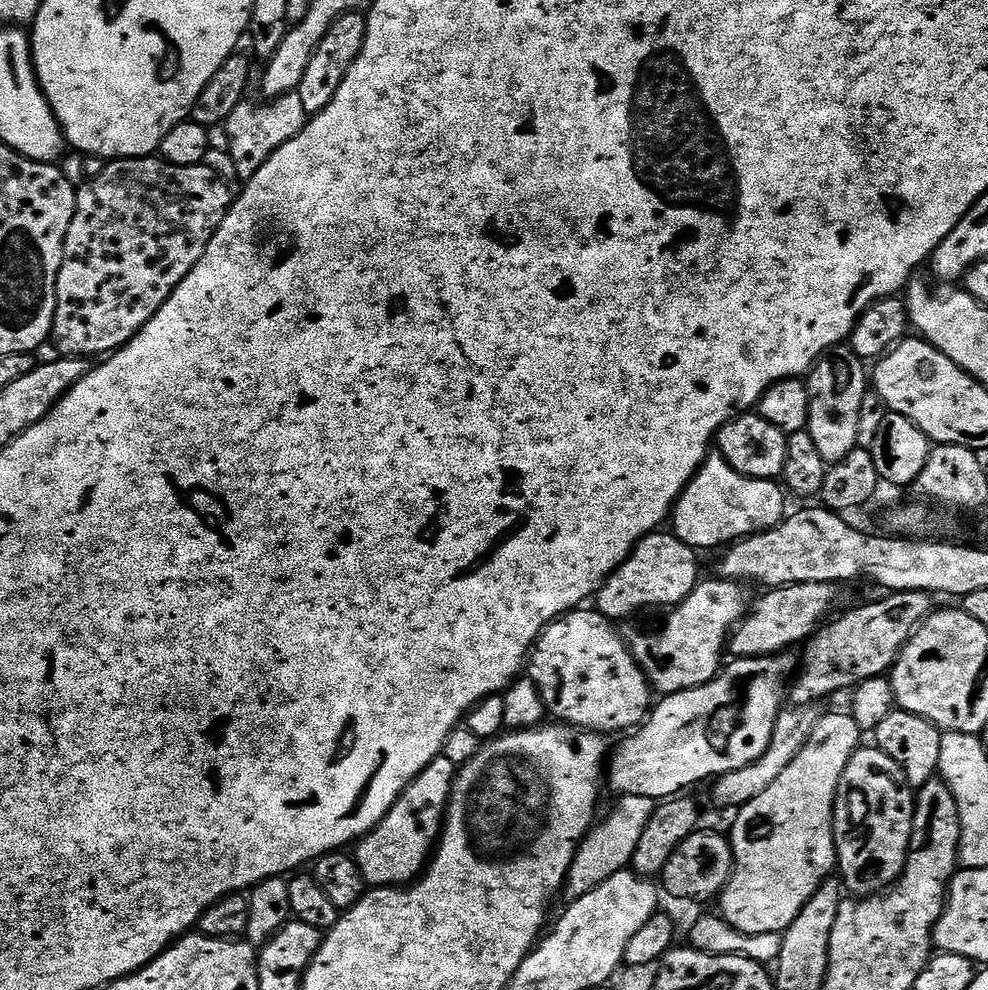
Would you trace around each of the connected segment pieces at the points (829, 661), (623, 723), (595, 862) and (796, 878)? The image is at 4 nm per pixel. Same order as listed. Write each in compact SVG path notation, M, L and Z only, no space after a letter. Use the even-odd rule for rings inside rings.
M894 592L885 597L861 608L852 608L845 616L837 615L803 645L804 661L798 664L800 677L790 688L793 705L816 704L835 692L847 693L857 684L883 676L891 669L906 642L925 618L932 615L934 605L933 597L927 592Z
M573 610L555 620L536 639L526 665L526 676L538 686L542 702L557 721L583 728L585 732L624 732L635 730L648 719L653 707L654 689L648 683L640 664L632 656L625 637L616 633L617 625L602 613L589 610Z
M621 795L619 800L620 805L604 822L602 820L597 823L576 849L568 871L568 879L565 880L562 889L563 895L568 895L569 901L590 894L590 890L602 886L606 878L625 871L631 865L634 850L638 850L638 842L642 839L642 830L646 830L650 818L656 813L657 801L626 795Z
M825 711L821 715L818 726L814 726L814 734L810 734L806 746L802 746L802 750L798 750L798 758L794 758L794 762L790 762L790 766L786 766L786 770L782 770L781 776L763 794L758 794L758 798L746 802L735 813L736 821L732 824L732 832L730 831L734 857L732 877L728 879L728 885L724 887L723 892L718 897L719 915L723 916L730 926L734 926L734 930L738 930L742 934L774 934L775 932L783 934L792 925L794 918L798 918L802 906L806 906L806 902L810 902L810 898L814 898L814 894L820 889L821 884L837 871L836 843L832 829L832 815L836 809L836 791L838 790L838 782L842 778L842 770L846 770L846 762L850 762L856 749L861 747L862 740L860 739L862 739L862 733L858 722L854 722L854 718L847 711Z

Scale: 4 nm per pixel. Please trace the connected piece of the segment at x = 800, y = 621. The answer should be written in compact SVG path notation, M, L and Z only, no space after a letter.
M830 582L787 584L765 591L765 596L757 600L755 597L743 620L732 629L726 645L727 655L738 660L751 660L757 656L778 656L785 650L792 650L788 648L795 644L803 645L817 631L818 625L833 615L836 592L837 585Z

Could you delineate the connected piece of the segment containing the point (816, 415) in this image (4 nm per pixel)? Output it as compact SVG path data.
M837 346L812 365L812 371L806 376L806 383L810 394L810 418L806 431L810 438L814 438L814 446L818 449L818 454L822 454L825 462L830 466L842 462L846 454L858 447L858 414L862 414L862 398L870 390L869 369L865 361L859 360L852 353L851 347Z

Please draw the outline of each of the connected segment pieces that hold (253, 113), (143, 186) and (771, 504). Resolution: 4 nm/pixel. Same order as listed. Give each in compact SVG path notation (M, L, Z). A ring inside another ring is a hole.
M299 91L287 92L282 97L273 99L269 108L260 104L245 102L234 109L234 114L224 121L222 131L228 135L228 156L232 159L232 168L240 182L247 182L266 166L266 158L278 150L278 146L286 146L290 138L300 133L310 119L306 106L302 106Z
M151 155L140 156L137 160L114 160L105 163L103 167L104 169L93 180L92 177L85 179L84 183L79 185L76 193L74 218L70 222L70 230L66 234L64 257L56 283L56 313L50 337L51 347L56 347L60 356L93 358L92 356L101 355L100 357L103 357L105 354L115 352L126 342L130 342L130 338L134 338L134 334L138 334L138 330L142 330L142 326L146 326L146 322L150 322L150 318L154 318L154 314L158 314L158 310L166 302L166 298L170 298L172 289L180 285L182 278L186 278L186 274L190 274L190 270L194 270L198 258L202 258L202 254L206 254L206 246L210 246L210 238L214 238L218 226L222 226L222 218L226 218L228 207L232 205L234 199L233 193L228 193L227 182L214 169L208 168L207 163L194 166L174 166L163 158Z
M712 454L676 499L670 513L670 528L679 540L697 550L723 549L747 536L757 536L759 532L777 528L786 515L784 496L785 489L776 480L746 478L719 454Z

